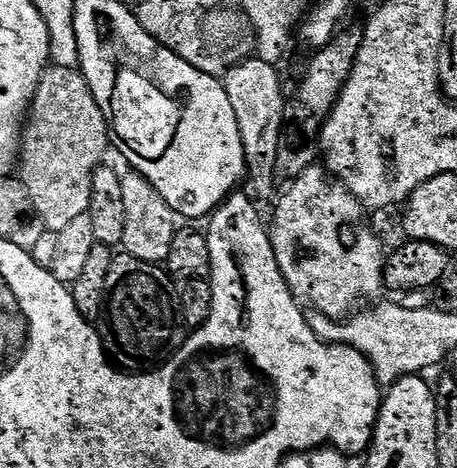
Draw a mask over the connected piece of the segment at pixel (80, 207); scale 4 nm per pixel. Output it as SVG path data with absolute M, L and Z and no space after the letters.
M45 67L42 78L36 82L36 93L26 113L26 123L22 128L18 176L24 181L30 194L32 212L40 215L40 220L52 234L62 230L73 218L88 214L90 206L90 186L92 175L101 167L104 151L110 148L110 133L103 110L98 106L84 73L76 68Z

